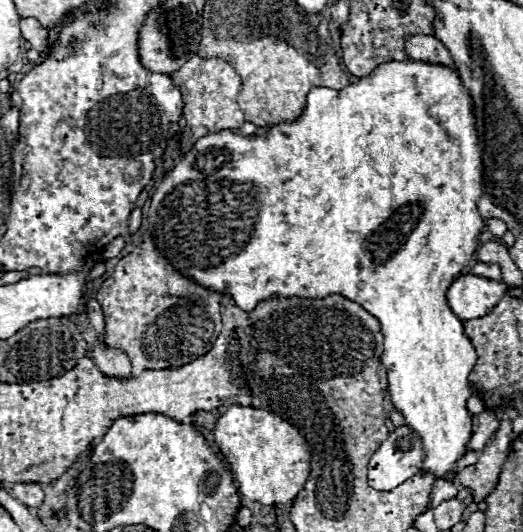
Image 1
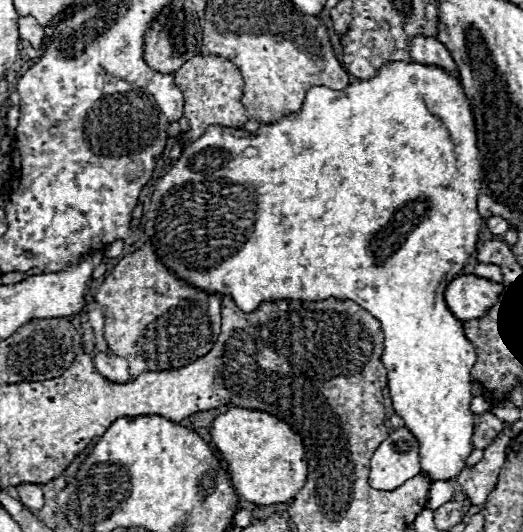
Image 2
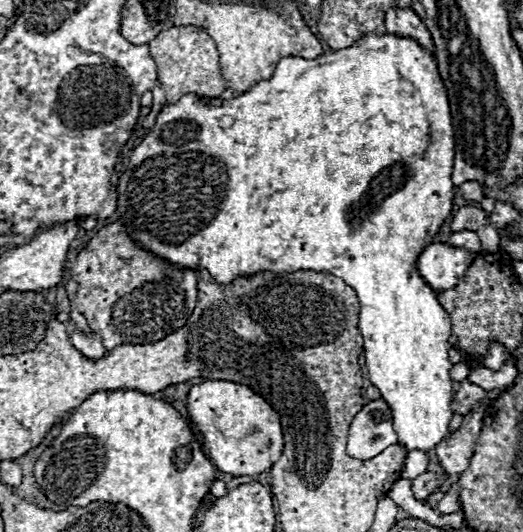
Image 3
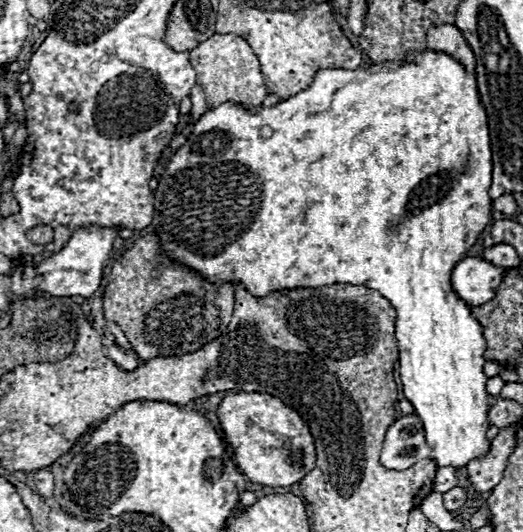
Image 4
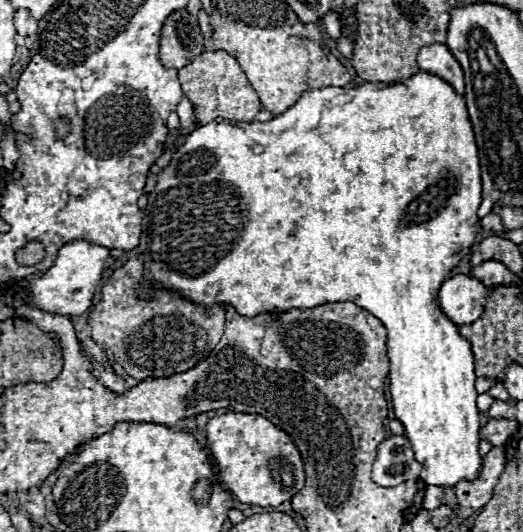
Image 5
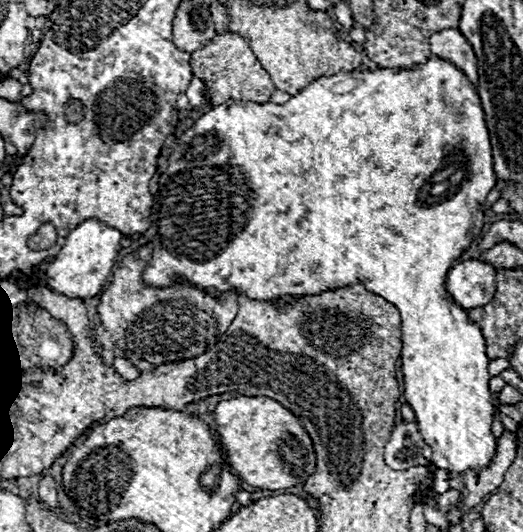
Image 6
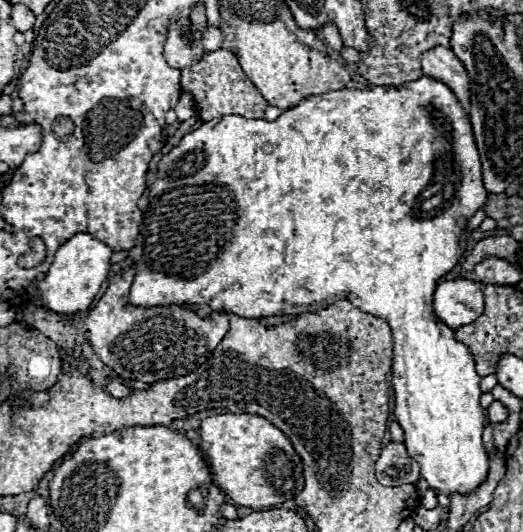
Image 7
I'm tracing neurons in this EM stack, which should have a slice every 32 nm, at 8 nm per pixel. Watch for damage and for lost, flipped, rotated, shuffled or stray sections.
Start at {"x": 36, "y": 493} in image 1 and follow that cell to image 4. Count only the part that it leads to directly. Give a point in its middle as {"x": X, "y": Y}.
{"x": 44, "y": 479}

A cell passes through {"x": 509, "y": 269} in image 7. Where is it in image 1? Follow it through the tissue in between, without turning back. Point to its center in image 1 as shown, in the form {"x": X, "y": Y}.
{"x": 493, "y": 272}

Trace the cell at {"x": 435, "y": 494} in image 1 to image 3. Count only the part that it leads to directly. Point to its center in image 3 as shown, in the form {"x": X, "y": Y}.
{"x": 417, "y": 462}

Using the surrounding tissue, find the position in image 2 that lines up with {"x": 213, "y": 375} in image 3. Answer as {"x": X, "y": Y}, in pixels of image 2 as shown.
{"x": 237, "y": 404}

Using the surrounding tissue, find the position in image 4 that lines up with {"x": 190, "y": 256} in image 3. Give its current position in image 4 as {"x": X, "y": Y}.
{"x": 226, "y": 266}

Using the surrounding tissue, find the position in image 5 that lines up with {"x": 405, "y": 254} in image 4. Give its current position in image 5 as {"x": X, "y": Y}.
{"x": 394, "y": 272}

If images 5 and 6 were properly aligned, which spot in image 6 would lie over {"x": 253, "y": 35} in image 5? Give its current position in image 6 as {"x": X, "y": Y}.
{"x": 264, "y": 18}

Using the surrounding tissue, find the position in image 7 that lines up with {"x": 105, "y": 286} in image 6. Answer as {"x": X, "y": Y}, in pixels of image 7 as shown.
{"x": 94, "y": 303}

